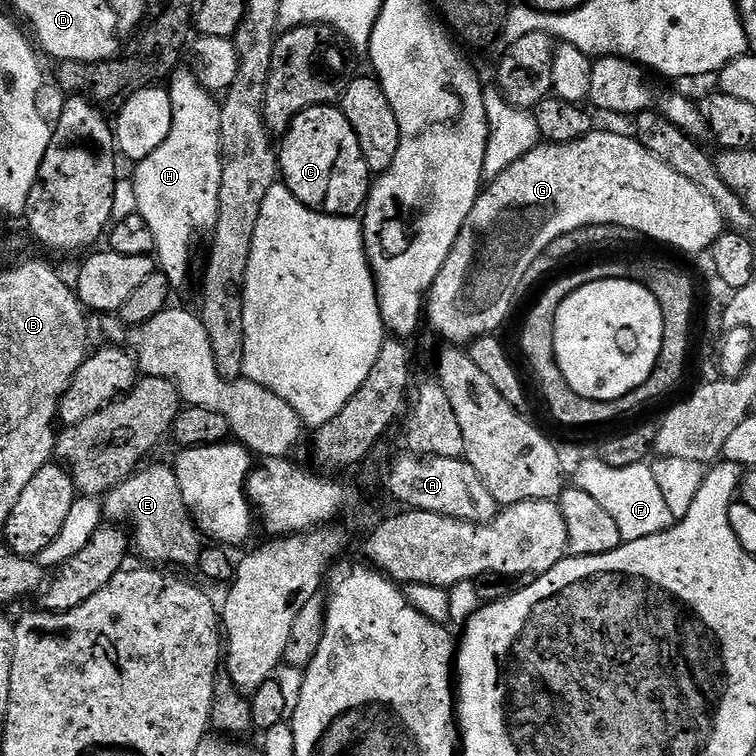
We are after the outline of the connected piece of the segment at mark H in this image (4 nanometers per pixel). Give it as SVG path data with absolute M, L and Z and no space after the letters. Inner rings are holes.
M179 72L171 77L172 84L168 88L172 103L170 134L166 142L139 161L132 172L132 192L136 195L139 219L152 235L159 271L161 268L165 272L161 273L173 285L187 278L188 267L192 264L192 247L203 236L205 239L218 222L218 192L223 168L218 143L219 115L204 116L202 109L192 108L192 76Z

